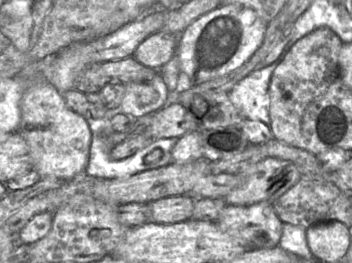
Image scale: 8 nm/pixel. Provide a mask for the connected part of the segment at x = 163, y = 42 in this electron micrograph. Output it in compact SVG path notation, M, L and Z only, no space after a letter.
M163 30L154 32L136 47L132 56L140 64L159 70L176 54L177 36Z

